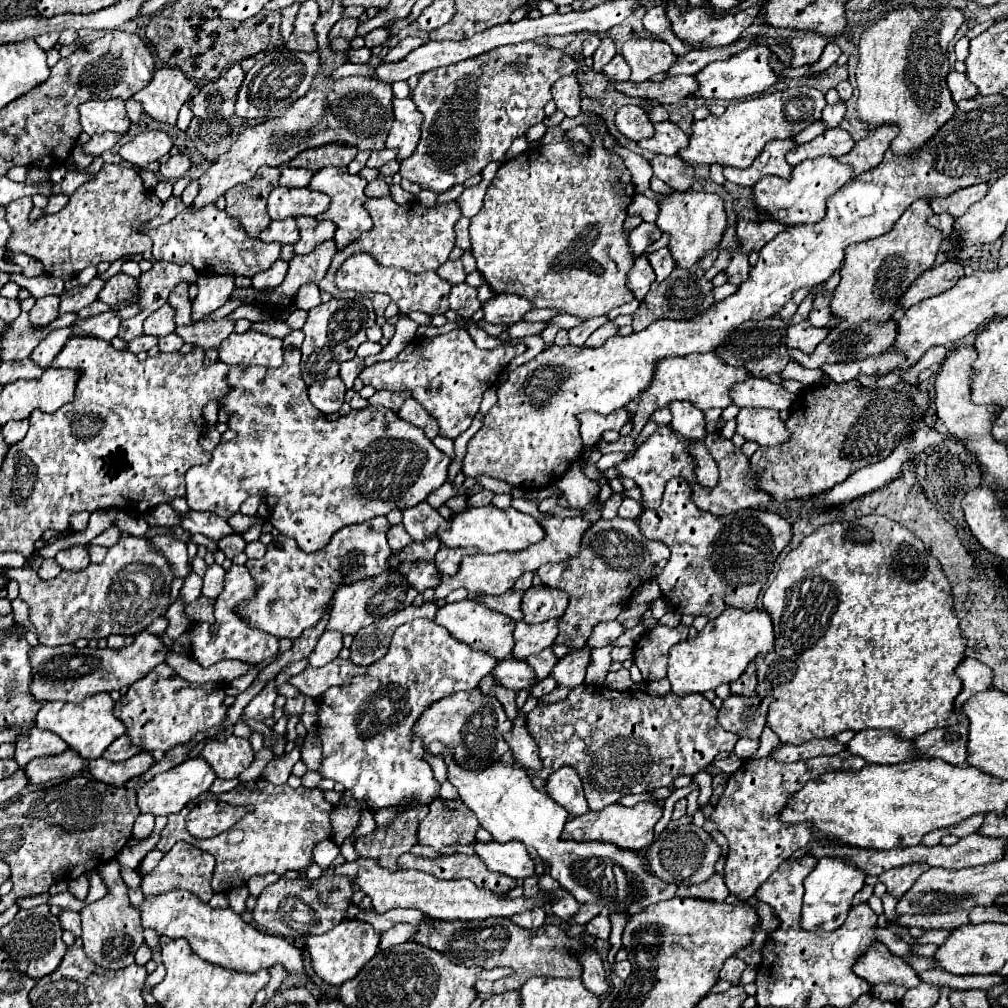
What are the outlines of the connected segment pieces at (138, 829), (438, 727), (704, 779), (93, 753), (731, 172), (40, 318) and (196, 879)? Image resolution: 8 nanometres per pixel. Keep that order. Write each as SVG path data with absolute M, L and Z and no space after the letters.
M139 814L135 820L135 828L133 828L133 836L135 838L145 838L153 832L153 824L155 824L155 816L153 814Z
M473 688L469 692L457 692L457 694L451 694L447 698L433 702L415 722L413 734L417 734L423 740L423 748L425 748L423 758L425 758L425 762L429 762L435 780L445 782L447 780L447 766L445 766L443 756L441 754L433 756L427 748L433 740L447 744L447 748L451 752L457 746L465 746L465 758L461 758L461 760L457 758L455 764L459 764L467 770L481 770L481 768L487 768L489 762L491 764L497 762L509 750L509 746L503 738L503 732L509 732L511 728L513 728L513 724L505 716L505 710L497 702L497 698L485 696L479 688Z
M701 770L697 776L693 776L693 782L697 782L703 788L703 806L709 804L712 795L712 776L709 770Z
M95 694L93 698L85 698L81 704L71 702L45 702L43 708L37 712L35 726L41 730L55 732L63 738L69 748L79 752L85 760L101 758L105 748L119 736L125 734L125 724L113 716L113 702L109 694Z
M793 138L773 140L765 146L765 150L757 156L757 160L749 168L739 170L739 168L727 166L727 168L723 168L723 176L729 182L741 184L741 186L753 186L767 174L773 174L779 178L791 178L793 166L789 166L789 162L785 160L785 154L793 148L797 148L797 142Z
M43 296L35 302L35 306L29 312L29 320L33 326L45 326L53 322L59 316L59 296Z
M177 842L169 854L165 854L165 858L159 862L159 866L149 872L147 876L143 876L143 894L145 898L155 898L159 894L167 894L171 890L189 890L191 894L195 894L201 902L209 902L213 898L213 888L211 888L211 876L213 876L213 866L215 866L215 858L213 854L199 850L197 846L191 846L187 842Z

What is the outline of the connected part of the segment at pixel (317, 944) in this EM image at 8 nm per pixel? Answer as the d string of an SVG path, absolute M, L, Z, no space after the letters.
M343 920L333 930L327 930L321 936L307 938L307 950L311 954L313 970L327 982L341 986L345 980L357 976L357 972L377 954L379 950L379 934L373 930L369 922L361 920Z

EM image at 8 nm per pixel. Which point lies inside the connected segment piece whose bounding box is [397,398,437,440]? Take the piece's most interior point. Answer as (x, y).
(411, 411)

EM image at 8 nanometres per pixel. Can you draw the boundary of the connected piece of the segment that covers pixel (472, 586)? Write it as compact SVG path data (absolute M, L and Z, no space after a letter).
M581 516L575 518L549 518L549 532L545 536L543 542L533 544L525 550L519 552L497 552L497 554L477 554L477 556L465 556L461 560L459 572L455 576L441 576L441 584L435 588L435 598L433 600L441 600L447 598L449 592L457 590L457 588L465 588L469 594L479 594L479 592L487 592L487 594L505 594L507 590L513 588L515 580L527 572L527 570L537 570L541 564L547 562L561 562L567 556L577 554L577 546L581 540L583 530L589 528L589 522L583 520Z

